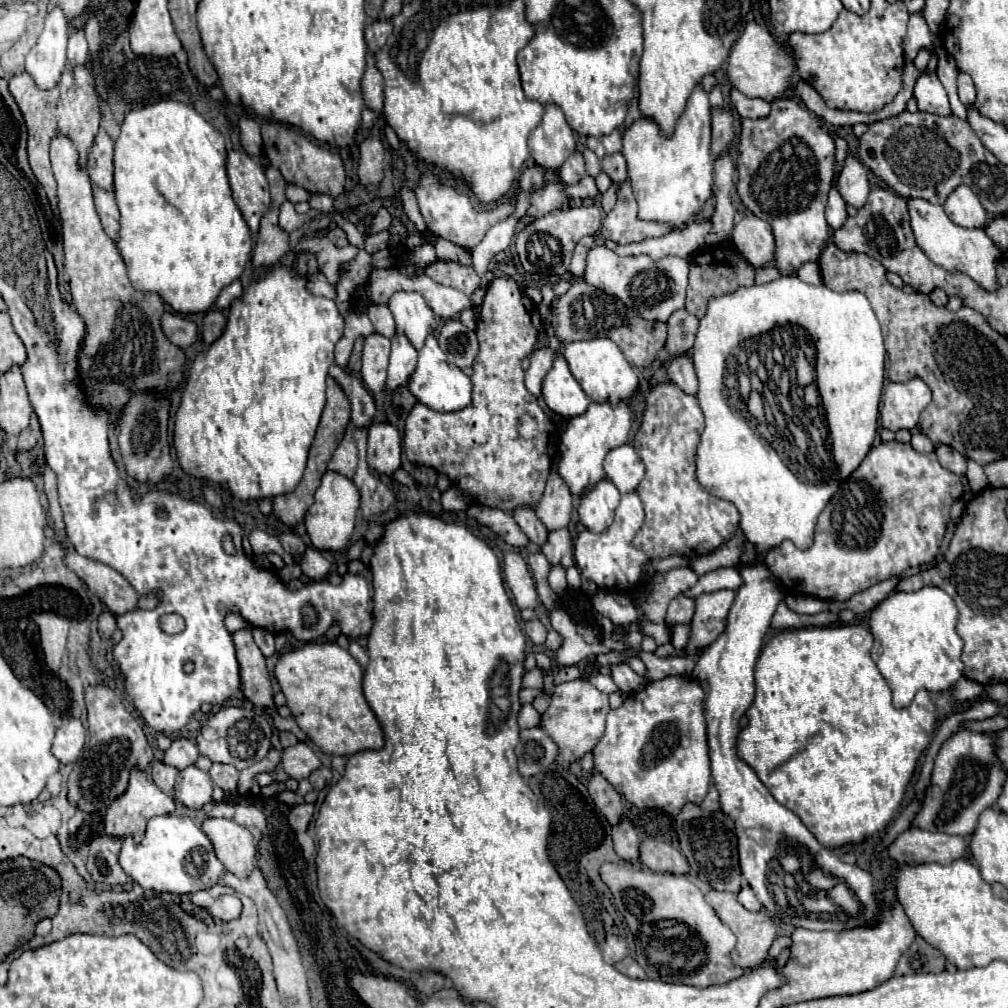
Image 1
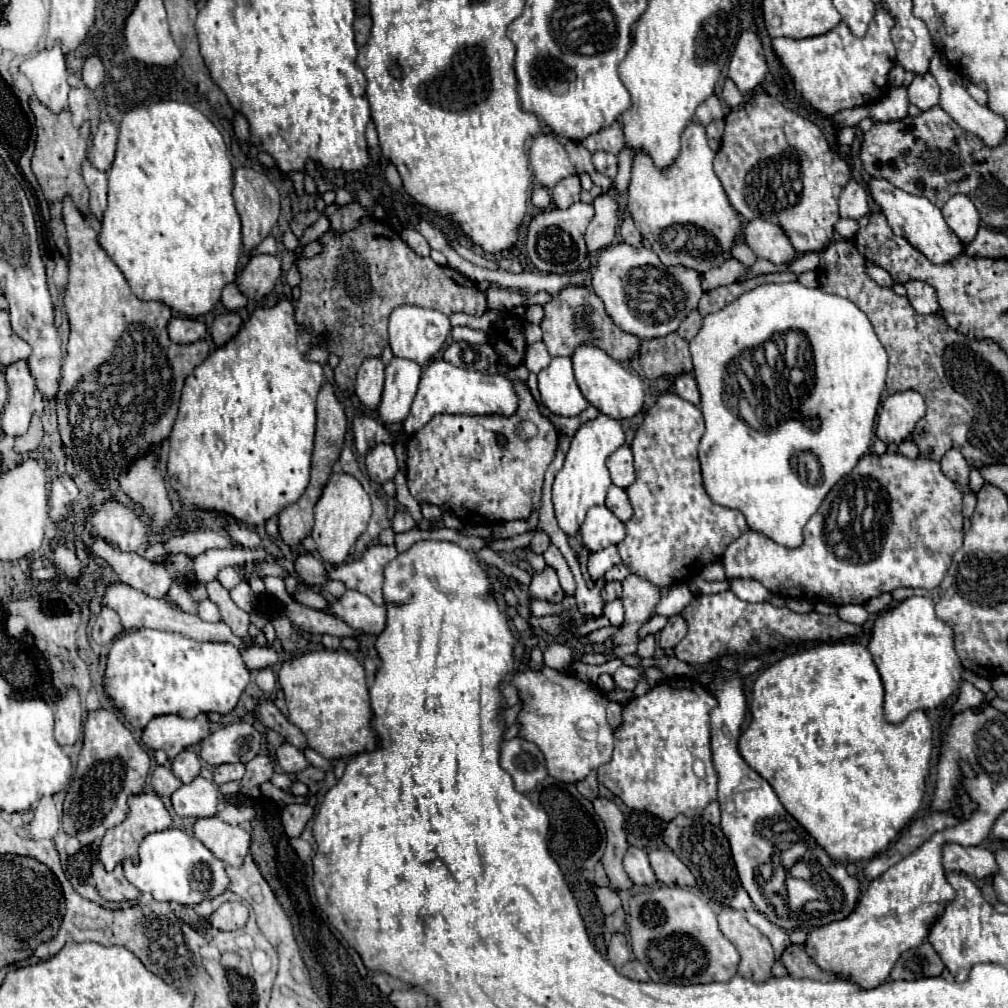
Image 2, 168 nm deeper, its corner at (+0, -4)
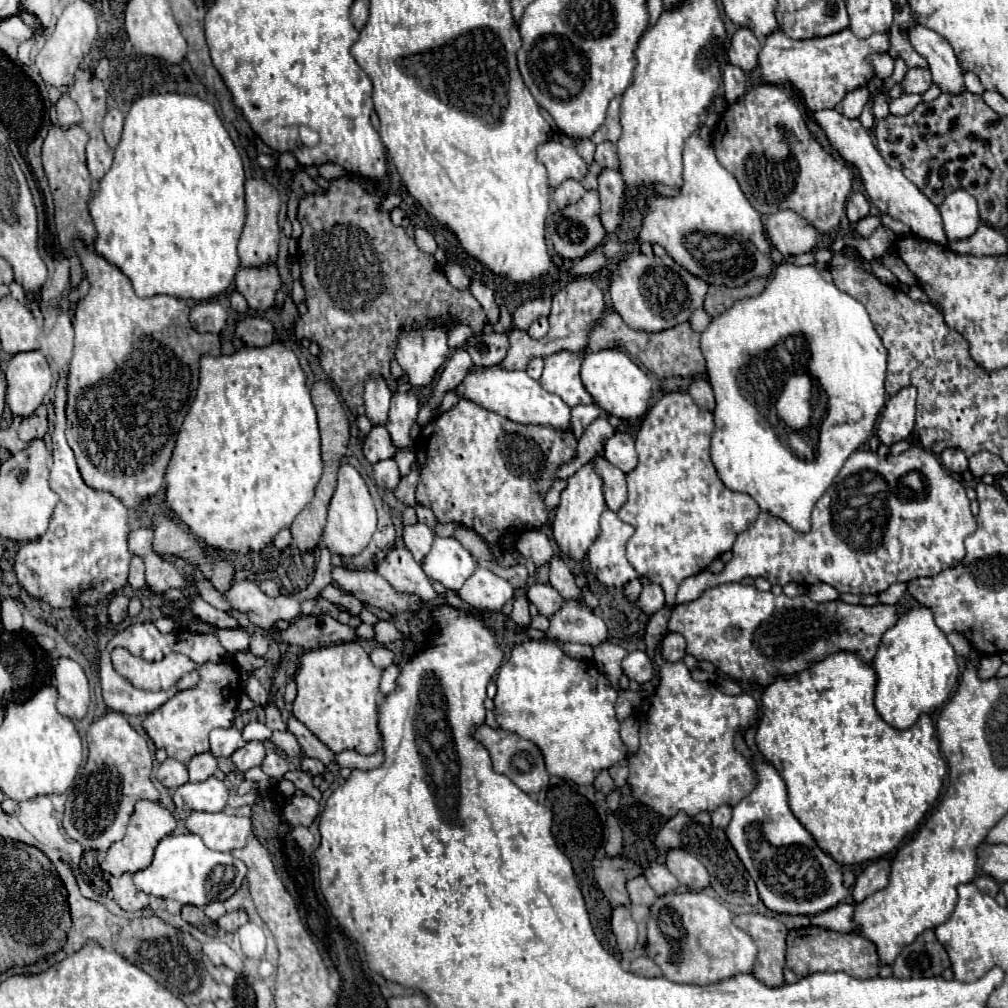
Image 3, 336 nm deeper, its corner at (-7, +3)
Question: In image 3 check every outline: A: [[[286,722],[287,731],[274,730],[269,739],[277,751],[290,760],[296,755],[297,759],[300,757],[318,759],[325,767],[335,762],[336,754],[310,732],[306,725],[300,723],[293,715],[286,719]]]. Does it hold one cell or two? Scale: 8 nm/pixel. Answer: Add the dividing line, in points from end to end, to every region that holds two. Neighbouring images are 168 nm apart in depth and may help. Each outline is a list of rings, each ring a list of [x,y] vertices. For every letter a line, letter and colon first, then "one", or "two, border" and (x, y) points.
A: two, border (287, 731), (289, 730), (295, 736), (302, 756)

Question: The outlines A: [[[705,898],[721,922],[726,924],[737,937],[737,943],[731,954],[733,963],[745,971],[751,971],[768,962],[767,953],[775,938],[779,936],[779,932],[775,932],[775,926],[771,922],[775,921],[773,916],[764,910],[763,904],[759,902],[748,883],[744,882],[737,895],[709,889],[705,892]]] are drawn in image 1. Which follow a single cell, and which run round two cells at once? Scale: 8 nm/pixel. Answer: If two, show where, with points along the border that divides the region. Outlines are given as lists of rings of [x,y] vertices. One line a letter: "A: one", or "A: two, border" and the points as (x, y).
A: two, border (737, 895), (738, 901), (748, 909), (752, 911), (763, 910)

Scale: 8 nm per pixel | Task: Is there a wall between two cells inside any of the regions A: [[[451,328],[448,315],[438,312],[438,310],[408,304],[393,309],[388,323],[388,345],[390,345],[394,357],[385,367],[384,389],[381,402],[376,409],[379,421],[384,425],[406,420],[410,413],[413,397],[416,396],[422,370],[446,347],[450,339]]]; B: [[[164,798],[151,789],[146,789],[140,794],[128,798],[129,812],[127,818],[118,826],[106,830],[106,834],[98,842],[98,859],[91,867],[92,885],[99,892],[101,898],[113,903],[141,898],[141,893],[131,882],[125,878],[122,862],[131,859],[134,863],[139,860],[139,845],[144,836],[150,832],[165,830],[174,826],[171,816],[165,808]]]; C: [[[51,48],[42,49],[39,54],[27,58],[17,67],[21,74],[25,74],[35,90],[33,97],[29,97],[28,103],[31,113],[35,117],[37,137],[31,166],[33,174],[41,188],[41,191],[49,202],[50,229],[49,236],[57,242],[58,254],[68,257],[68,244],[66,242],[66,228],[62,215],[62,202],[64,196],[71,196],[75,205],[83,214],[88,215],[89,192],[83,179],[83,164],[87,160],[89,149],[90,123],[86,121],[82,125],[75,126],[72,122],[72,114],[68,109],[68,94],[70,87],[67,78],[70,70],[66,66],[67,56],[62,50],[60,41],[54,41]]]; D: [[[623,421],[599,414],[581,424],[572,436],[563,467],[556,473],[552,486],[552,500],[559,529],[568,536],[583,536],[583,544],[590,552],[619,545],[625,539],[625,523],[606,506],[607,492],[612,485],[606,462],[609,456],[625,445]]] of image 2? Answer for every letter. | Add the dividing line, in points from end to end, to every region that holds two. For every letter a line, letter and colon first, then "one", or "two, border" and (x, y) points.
A: two, border (394, 356), (407, 357), (423, 367)
B: two, border (97, 859), (108, 870), (119, 862), (121, 863)
C: two, border (32, 97), (37, 98), (53, 112), (61, 111), (64, 108), (67, 109)
D: two, border (603, 504), (593, 505), (586, 512), (579, 526), (578, 534)

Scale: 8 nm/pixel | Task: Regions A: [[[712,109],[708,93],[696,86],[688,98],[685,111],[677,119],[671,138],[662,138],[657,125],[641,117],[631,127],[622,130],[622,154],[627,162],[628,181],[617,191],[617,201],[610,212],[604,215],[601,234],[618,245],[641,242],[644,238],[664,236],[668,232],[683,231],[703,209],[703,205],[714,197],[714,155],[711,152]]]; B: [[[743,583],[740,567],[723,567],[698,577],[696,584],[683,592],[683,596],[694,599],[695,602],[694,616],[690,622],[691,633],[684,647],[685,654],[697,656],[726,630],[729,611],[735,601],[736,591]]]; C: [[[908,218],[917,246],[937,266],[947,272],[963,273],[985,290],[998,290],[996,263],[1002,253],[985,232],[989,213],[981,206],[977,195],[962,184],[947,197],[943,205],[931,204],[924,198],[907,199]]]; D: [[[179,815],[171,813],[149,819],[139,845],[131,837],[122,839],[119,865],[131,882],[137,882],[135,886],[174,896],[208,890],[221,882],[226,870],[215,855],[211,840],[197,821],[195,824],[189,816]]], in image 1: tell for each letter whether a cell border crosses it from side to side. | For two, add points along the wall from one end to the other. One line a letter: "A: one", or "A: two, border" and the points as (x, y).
A: two, border (629, 181), (637, 204), (636, 214), (641, 219), (647, 221), (662, 222), (671, 229)
B: two, border (735, 591), (728, 588), (716, 589), (707, 593), (701, 593), (693, 598)
C: two, border (943, 205), (946, 215), (958, 225), (970, 228), (983, 228)
D: one

